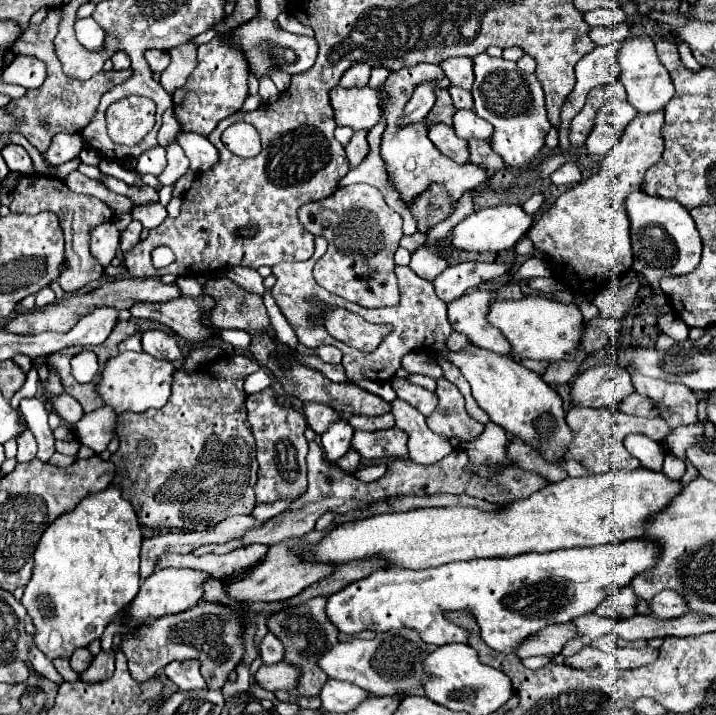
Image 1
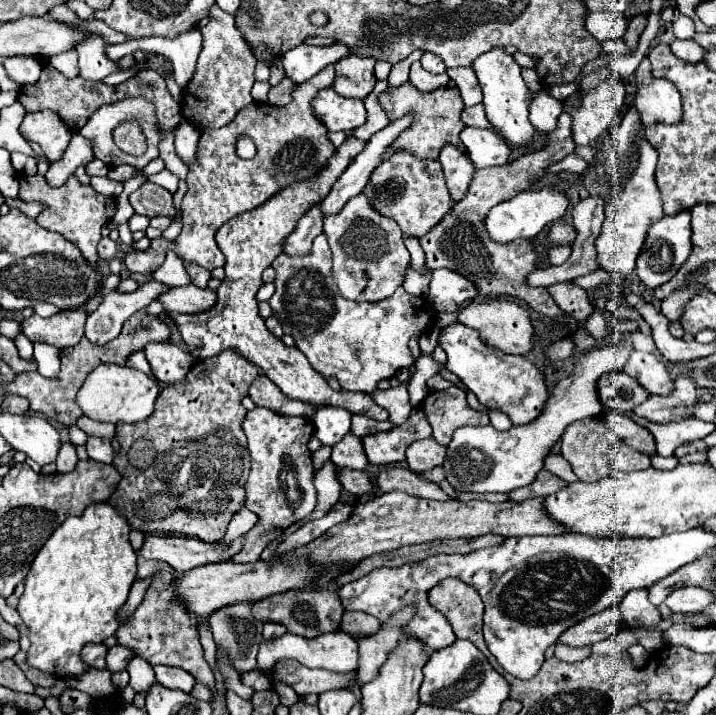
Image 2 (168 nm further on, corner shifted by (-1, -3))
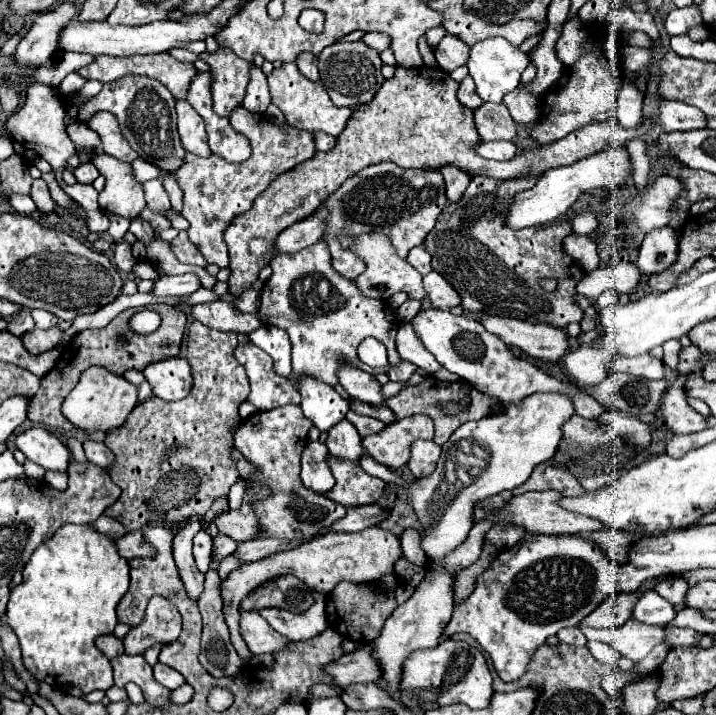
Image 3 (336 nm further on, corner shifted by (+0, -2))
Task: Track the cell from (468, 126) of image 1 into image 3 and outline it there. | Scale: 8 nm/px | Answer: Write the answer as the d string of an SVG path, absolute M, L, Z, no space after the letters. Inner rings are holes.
M492 140L492 142L478 142L476 154L488 160L512 160L516 154L516 146L506 140Z

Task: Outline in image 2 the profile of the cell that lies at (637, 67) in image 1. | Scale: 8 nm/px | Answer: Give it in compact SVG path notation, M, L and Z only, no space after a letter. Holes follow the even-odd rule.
M653 79L651 85L639 87L633 105L639 109L643 125L673 125L679 123L683 115L679 91L673 83L667 83L667 79Z

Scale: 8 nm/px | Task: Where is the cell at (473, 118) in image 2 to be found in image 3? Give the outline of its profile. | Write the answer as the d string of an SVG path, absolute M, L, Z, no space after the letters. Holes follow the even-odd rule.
M484 102L474 112L476 130L482 140L512 140L516 136L514 120L504 104L492 104Z

